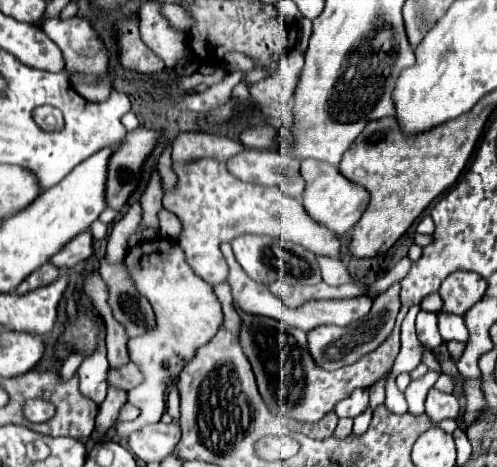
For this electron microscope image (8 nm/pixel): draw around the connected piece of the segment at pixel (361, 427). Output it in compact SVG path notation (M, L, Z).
M367 408L365 412L361 412L357 418L355 418L355 424L353 424L353 432L359 434L359 432L365 432L367 426L369 426L369 420L371 420L371 408Z

